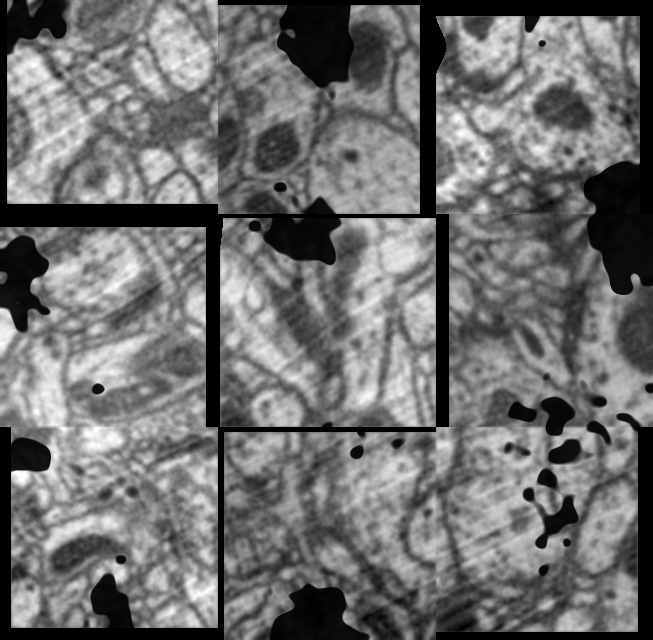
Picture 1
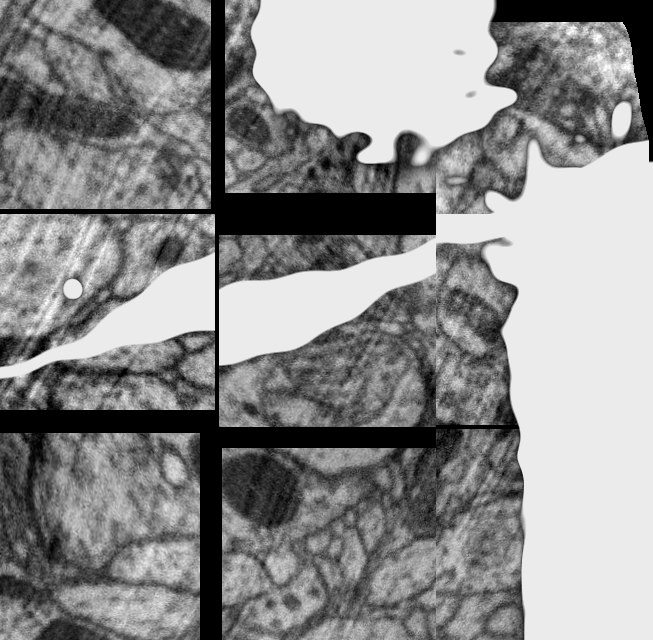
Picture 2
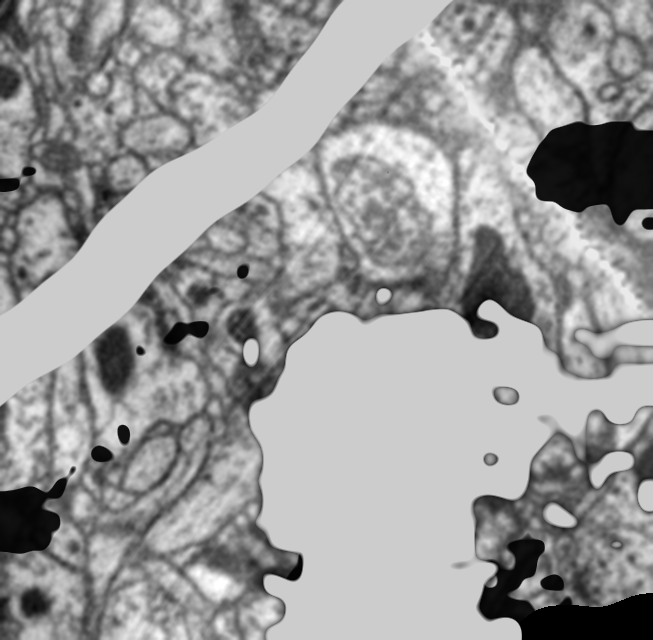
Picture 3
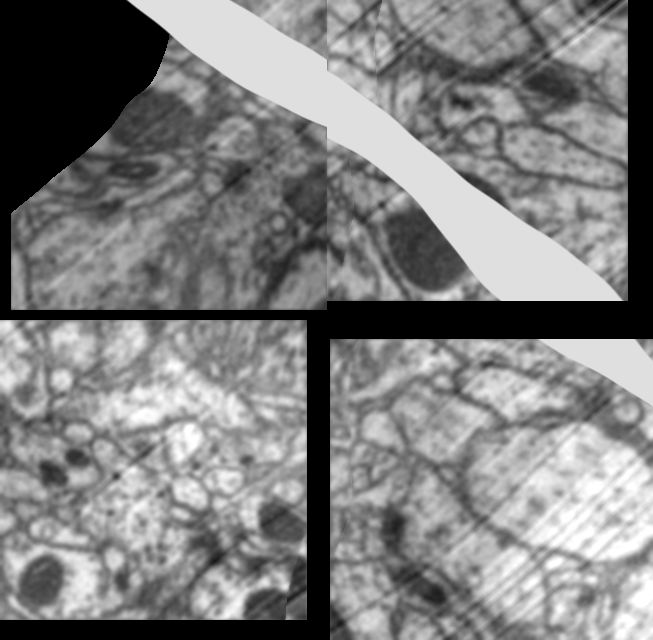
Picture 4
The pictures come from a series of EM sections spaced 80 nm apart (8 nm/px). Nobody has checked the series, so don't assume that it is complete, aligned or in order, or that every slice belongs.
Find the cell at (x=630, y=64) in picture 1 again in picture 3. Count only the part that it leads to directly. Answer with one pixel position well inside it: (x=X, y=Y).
(x=125, y=176)

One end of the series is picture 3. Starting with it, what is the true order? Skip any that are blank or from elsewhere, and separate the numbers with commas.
3, 4, 2, 1

